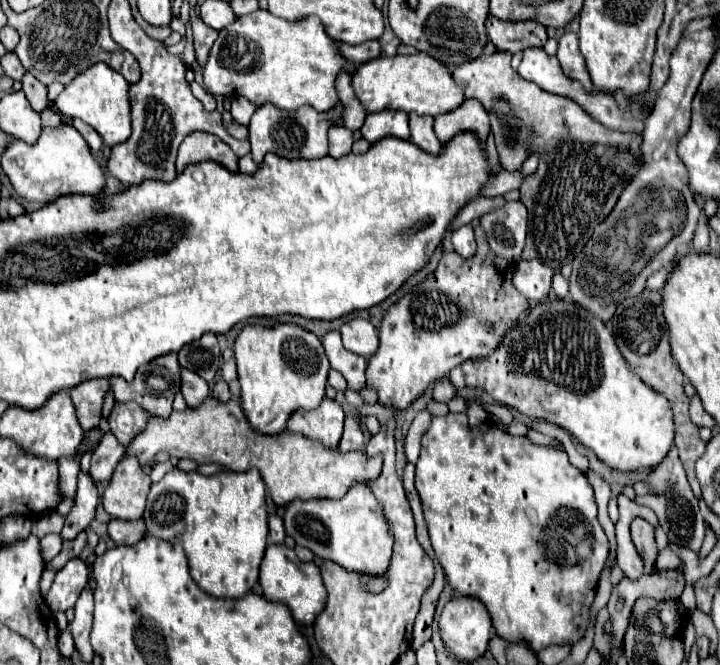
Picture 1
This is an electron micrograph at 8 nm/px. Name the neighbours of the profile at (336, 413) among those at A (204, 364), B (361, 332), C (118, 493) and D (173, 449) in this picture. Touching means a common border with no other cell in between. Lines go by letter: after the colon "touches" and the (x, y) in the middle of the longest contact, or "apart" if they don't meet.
A: apart
B: apart
C: apart
D: touches (311, 439)

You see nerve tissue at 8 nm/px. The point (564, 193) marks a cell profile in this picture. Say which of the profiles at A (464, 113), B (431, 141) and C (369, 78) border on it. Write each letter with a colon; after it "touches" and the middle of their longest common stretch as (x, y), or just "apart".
A: touches (484, 108)
B: apart
C: touches (458, 84)

